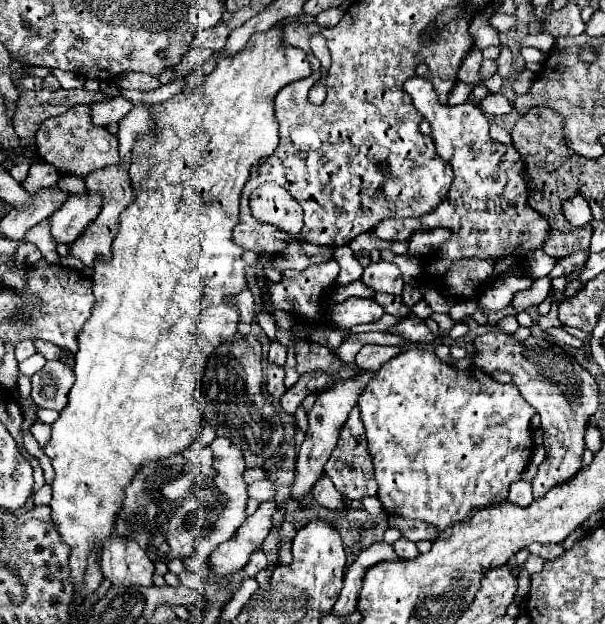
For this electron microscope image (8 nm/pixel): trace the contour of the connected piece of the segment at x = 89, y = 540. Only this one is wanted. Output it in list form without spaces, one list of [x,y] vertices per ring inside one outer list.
[[[274,24],[268,32],[252,34],[248,44],[244,46],[244,50],[238,52],[236,56],[218,58],[214,70],[208,76],[204,76],[204,80],[200,80],[200,84],[194,90],[184,90],[184,92],[172,96],[170,100],[164,100],[160,104],[150,106],[150,116],[152,116],[152,122],[156,128],[152,134],[140,136],[134,144],[134,152],[132,152],[130,178],[134,184],[136,200],[120,216],[118,234],[112,242],[112,258],[110,260],[96,258],[96,262],[94,262],[92,282],[94,282],[96,304],[92,308],[90,320],[84,324],[84,328],[78,336],[80,350],[74,356],[76,382],[68,394],[68,406],[60,412],[60,418],[52,424],[52,440],[44,448],[44,454],[52,460],[52,466],[56,470],[56,478],[52,482],[54,492],[52,492],[52,502],[50,502],[52,520],[58,526],[58,532],[62,534],[62,540],[72,548],[70,570],[72,570],[72,584],[76,590],[76,598],[84,586],[82,578],[84,578],[84,570],[86,570],[88,552],[92,552],[96,546],[102,548],[104,542],[112,536],[112,526],[116,522],[116,514],[120,512],[120,504],[124,500],[124,488],[132,482],[138,468],[148,460],[166,458],[166,456],[172,456],[172,454],[178,454],[178,452],[190,448],[198,436],[198,430],[200,430],[200,420],[196,416],[198,380],[204,372],[208,356],[220,346],[222,338],[230,338],[238,326],[238,312],[234,308],[230,308],[224,302],[224,298],[234,296],[234,294],[248,288],[246,278],[244,278],[244,260],[242,260],[244,250],[232,242],[232,230],[238,224],[240,194],[242,194],[242,188],[250,176],[252,166],[256,166],[264,156],[270,156],[278,146],[278,122],[274,118],[274,106],[272,106],[274,96],[286,84],[308,78],[310,74],[312,74],[312,70],[310,70],[310,62],[306,60],[306,54],[300,48],[284,44],[282,42],[282,24]]]

